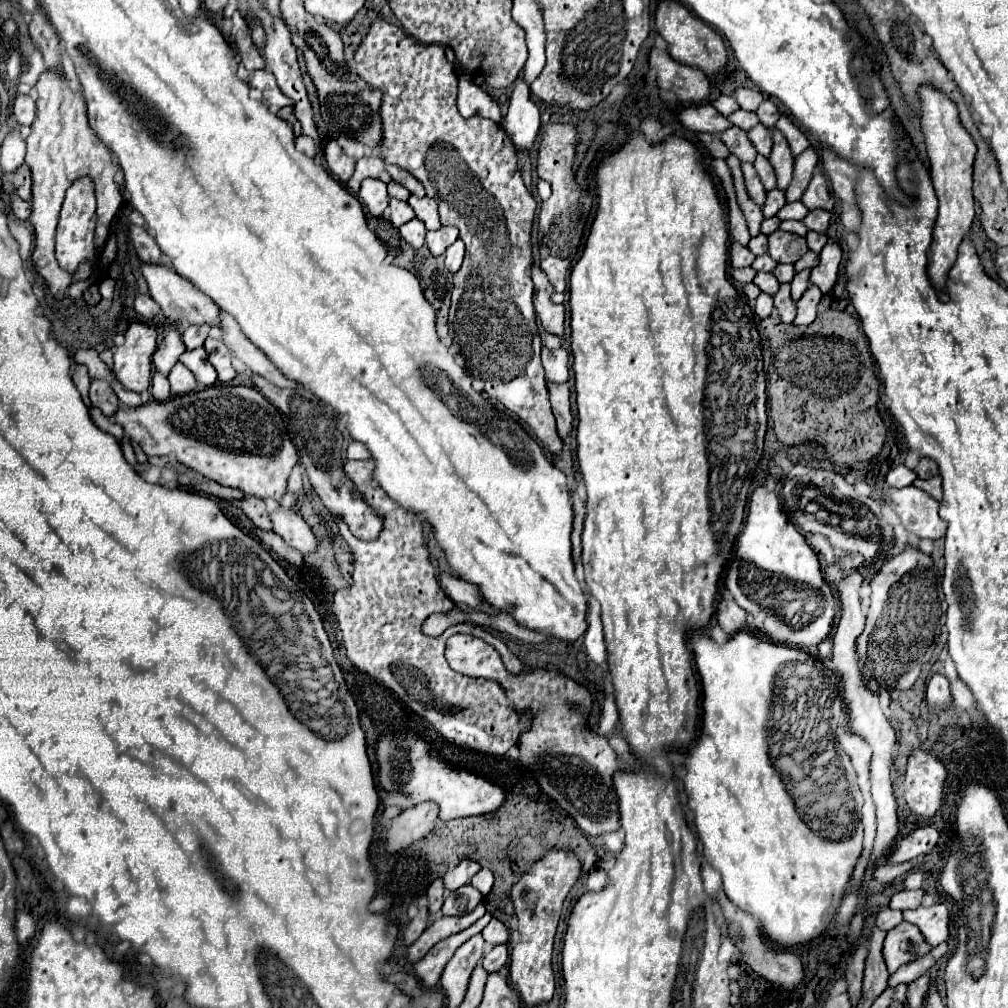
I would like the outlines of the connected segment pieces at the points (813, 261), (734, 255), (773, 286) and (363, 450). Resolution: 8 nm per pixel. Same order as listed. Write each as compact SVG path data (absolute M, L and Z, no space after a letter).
M808 250L808 252L806 252L794 266L796 266L796 270L800 272L800 270L804 270L804 268L814 268L814 266L818 264L818 260L820 260L818 254L814 254L812 250Z
M732 242L730 246L730 264L732 268L744 268L744 266L750 266L754 262L754 254L750 252L748 246L742 246L738 242Z
M758 272L756 274L756 280L754 280L754 284L762 290L762 292L766 292L766 294L776 294L776 290L780 288L780 282L776 280L776 276L772 274L772 272Z
M352 442L348 446L348 450L346 450L346 458L350 458L350 460L364 460L364 458L372 458L372 454L362 442Z

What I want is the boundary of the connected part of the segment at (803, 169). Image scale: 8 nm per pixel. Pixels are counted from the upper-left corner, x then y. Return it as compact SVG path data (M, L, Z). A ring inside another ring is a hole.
M810 146L800 156L796 156L796 160L794 160L794 178L792 178L792 184L786 190L786 200L788 202L796 202L796 200L802 198L804 190L810 184L810 178L814 174L816 166L818 166L818 152L816 152L816 148Z

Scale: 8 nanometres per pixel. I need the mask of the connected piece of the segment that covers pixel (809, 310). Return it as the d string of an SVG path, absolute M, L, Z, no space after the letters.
M810 284L810 288L798 300L798 314L796 314L794 324L804 324L806 326L806 324L814 322L814 318L816 318L816 306L818 306L820 298L822 298L822 292L818 290L818 286Z

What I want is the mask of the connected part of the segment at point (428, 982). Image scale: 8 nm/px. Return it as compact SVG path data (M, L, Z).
M484 914L478 922L474 922L472 926L468 926L466 930L454 934L454 936L448 936L446 940L438 942L420 962L416 962L414 970L416 970L416 976L422 980L422 984L426 988L434 988L438 982L440 982L440 976L442 976L442 970L444 966L448 964L448 960L452 958L452 954L468 940L472 938L474 934L482 932L486 928L486 924L490 922L490 914Z

